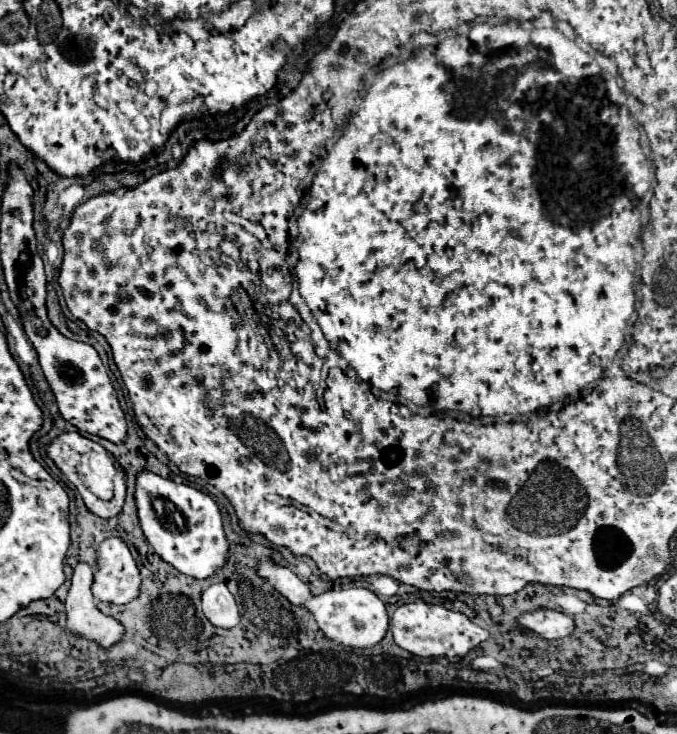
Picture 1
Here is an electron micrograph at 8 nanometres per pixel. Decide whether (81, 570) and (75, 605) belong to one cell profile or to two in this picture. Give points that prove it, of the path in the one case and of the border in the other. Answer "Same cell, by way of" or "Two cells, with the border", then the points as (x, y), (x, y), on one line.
Same cell, by way of (78, 588)

